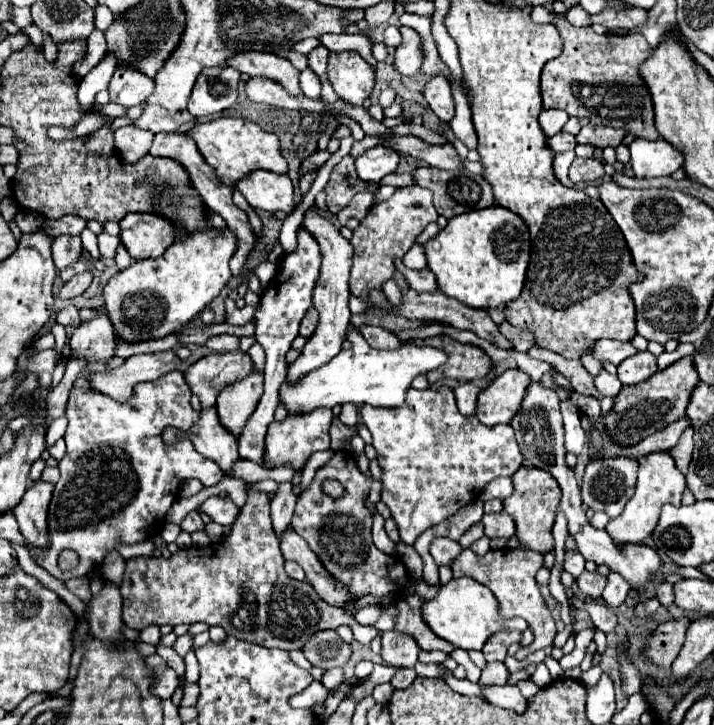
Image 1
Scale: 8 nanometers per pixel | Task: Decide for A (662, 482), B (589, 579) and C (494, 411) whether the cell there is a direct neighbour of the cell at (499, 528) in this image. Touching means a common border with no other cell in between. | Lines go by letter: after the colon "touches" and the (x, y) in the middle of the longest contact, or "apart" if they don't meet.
A: apart
B: apart
C: apart

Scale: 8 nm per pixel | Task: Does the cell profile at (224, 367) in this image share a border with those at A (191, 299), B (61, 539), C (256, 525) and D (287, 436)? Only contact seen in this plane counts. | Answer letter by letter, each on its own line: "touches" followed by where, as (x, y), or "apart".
A: apart
B: touches (187, 383)
C: apart
D: apart

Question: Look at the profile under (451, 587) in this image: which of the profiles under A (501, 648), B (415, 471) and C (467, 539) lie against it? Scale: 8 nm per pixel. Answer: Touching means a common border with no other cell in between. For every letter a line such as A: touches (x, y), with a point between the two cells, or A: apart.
A: touches (497, 631)
B: apart
C: apart

